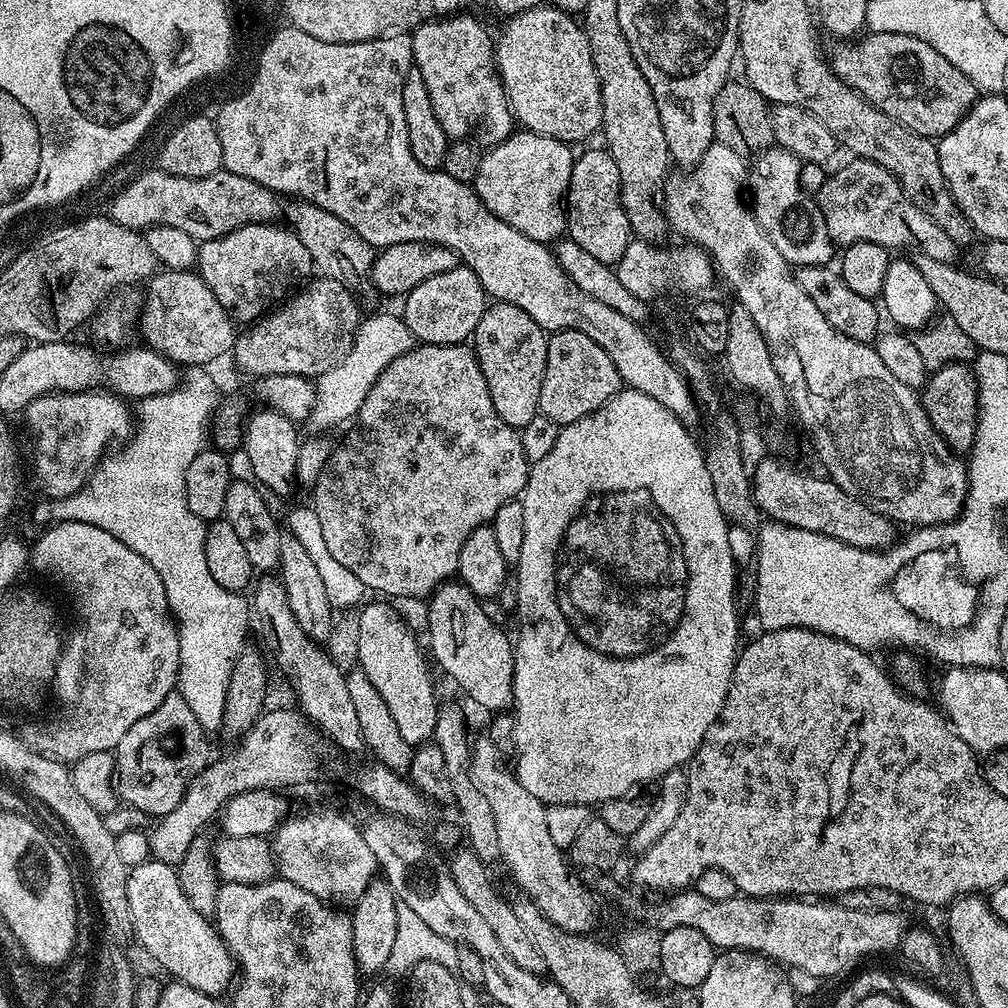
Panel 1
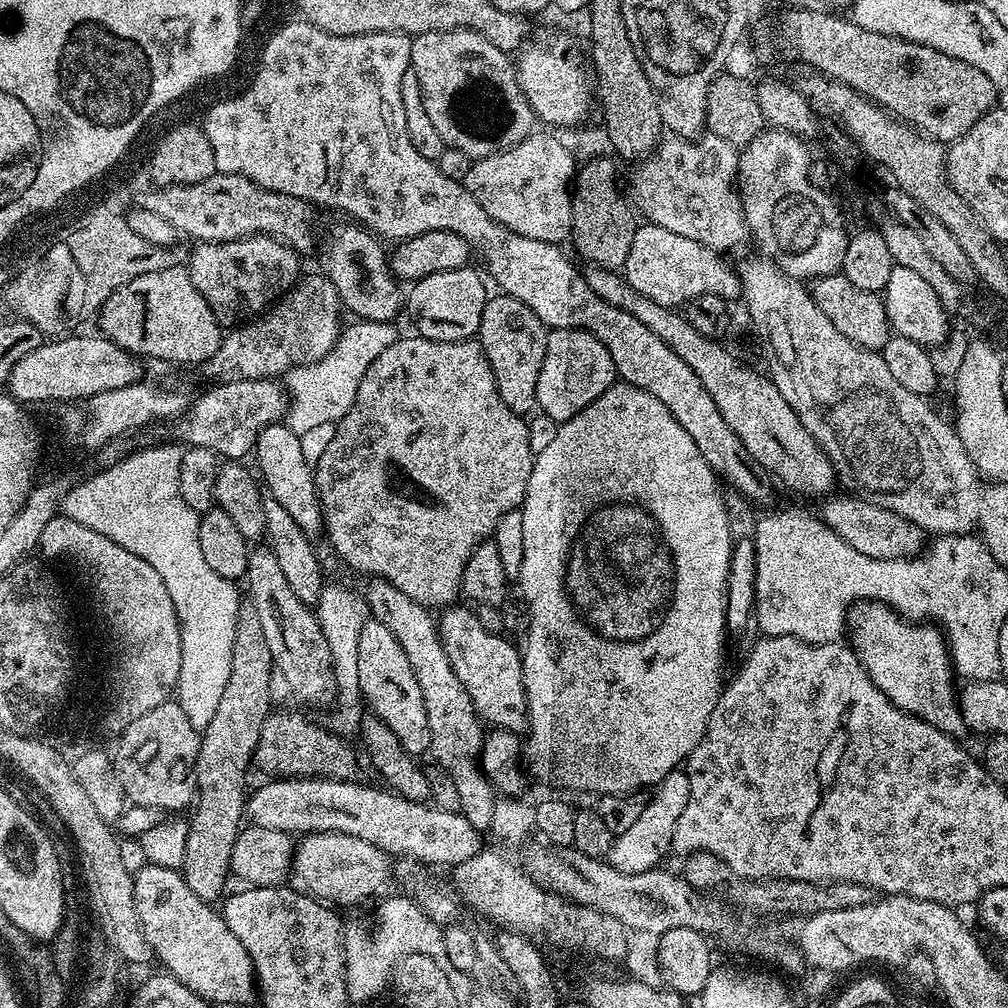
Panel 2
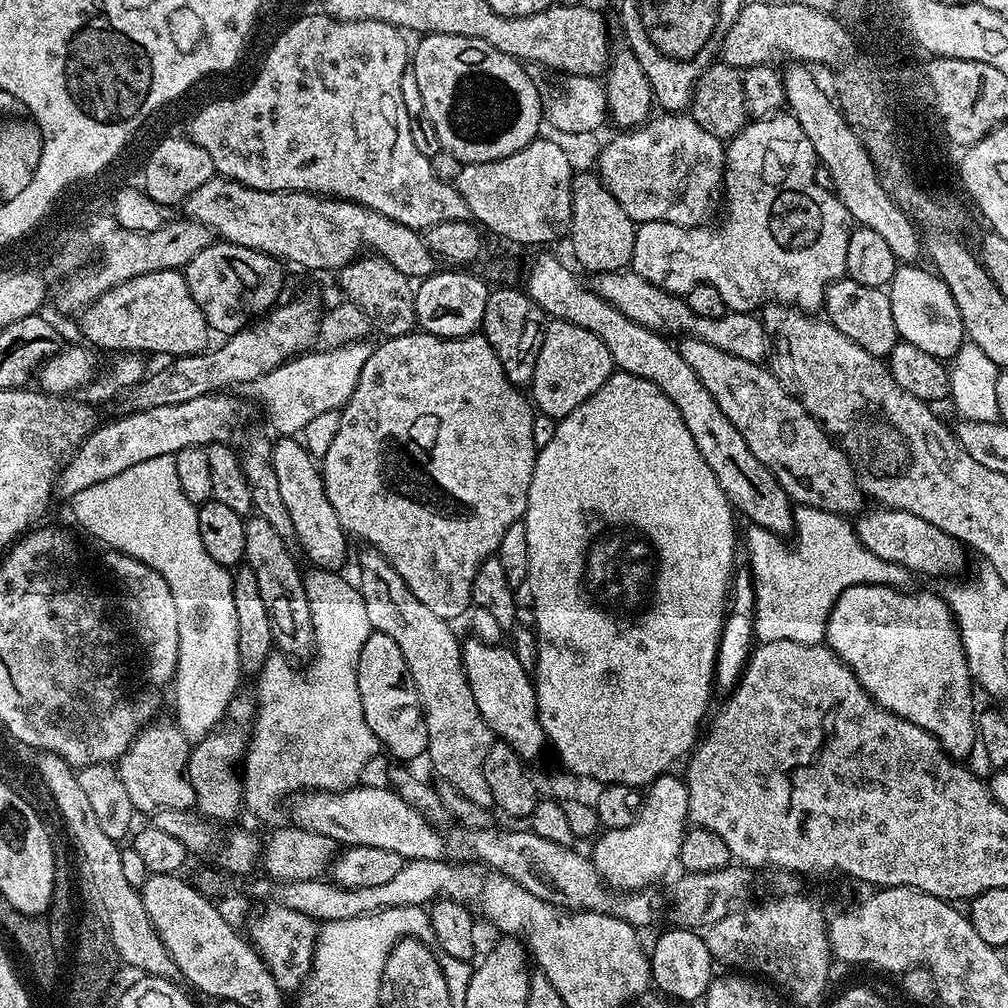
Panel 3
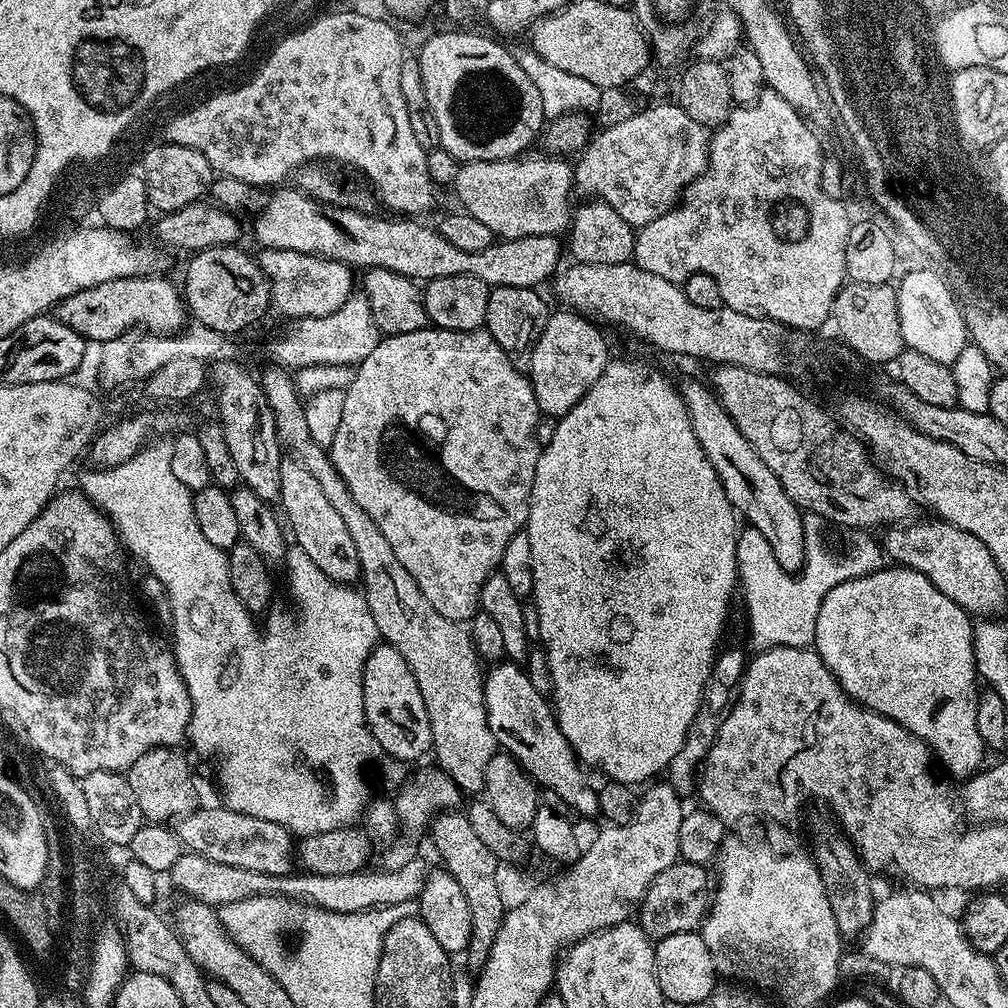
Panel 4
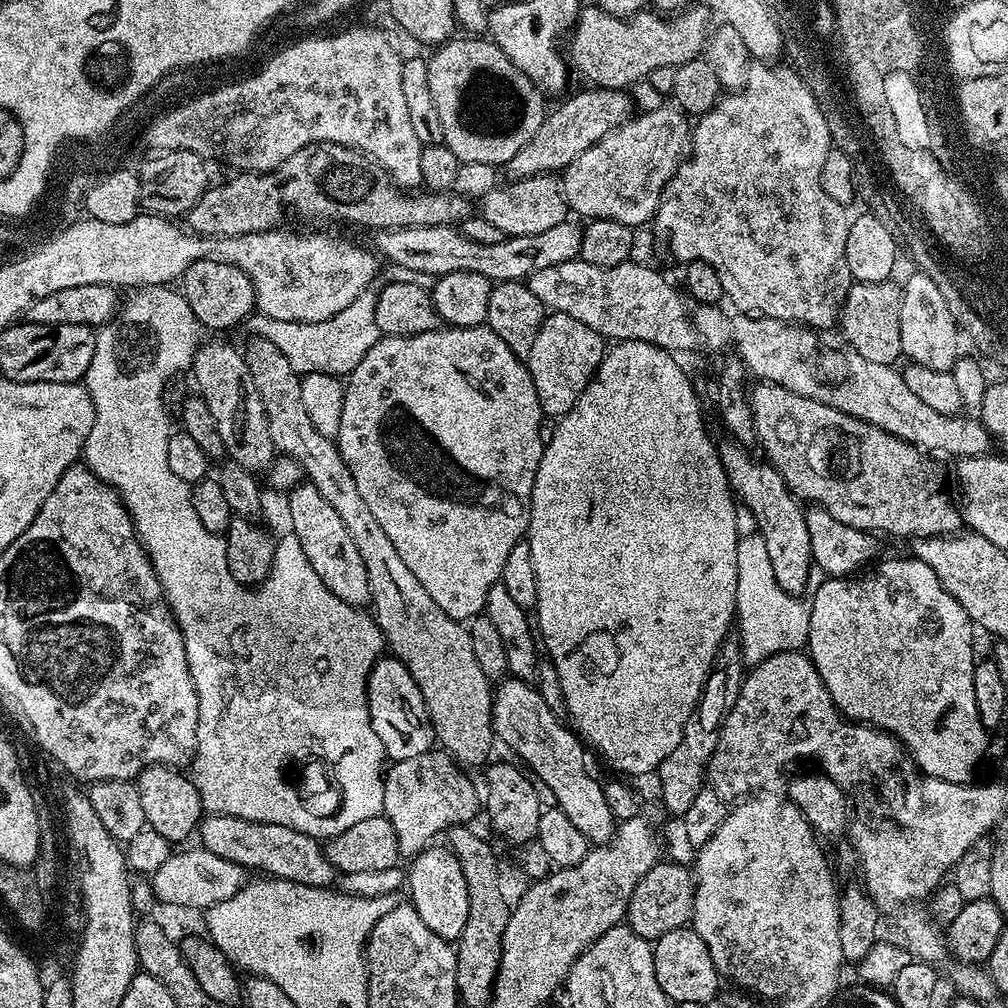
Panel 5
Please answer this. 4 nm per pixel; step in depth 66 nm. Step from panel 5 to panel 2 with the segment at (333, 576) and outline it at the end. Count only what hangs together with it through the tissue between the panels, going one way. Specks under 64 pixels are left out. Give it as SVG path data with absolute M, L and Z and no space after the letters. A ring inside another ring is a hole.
M277 422L266 426L256 439L255 467L267 495L273 496L278 506L284 507L290 513L290 518L294 518L294 522L302 526L306 535L316 538L319 533L321 535L324 527L324 511L320 509L320 495L316 489L313 465L304 457L304 443L301 436L288 428L287 423Z

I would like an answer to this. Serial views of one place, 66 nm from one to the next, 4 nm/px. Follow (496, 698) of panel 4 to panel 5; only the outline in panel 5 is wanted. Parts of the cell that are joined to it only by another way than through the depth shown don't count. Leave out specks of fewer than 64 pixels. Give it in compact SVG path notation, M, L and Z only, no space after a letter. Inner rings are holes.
M515 678L497 683L492 698L492 730L499 743L501 740L517 756L517 761L525 760L520 762L527 765L541 785L544 783L548 787L549 794L556 799L553 800L555 807L563 810L566 818L570 818L570 822L574 822L593 845L611 840L618 820L610 806L606 806L604 784L584 769L585 745L565 721L550 712L536 686Z

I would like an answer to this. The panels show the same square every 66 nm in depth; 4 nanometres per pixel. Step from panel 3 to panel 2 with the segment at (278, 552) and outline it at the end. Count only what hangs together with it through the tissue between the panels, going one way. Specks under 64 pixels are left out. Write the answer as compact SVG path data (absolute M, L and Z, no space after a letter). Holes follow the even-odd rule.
M266 546L253 547L248 556L248 575L246 577L250 596L249 601L261 619L262 631L265 632L269 645L272 665L286 682L290 691L308 704L337 703L336 675L333 672L333 658L329 643L315 613L309 605L302 603L291 589L283 571L278 565L278 558Z

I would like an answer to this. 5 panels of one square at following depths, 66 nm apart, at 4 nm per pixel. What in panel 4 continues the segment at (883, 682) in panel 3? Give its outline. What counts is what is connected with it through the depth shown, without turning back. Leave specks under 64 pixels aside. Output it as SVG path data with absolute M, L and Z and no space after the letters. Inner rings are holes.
M885 566L879 568L877 572L871 572L858 578L850 578L838 586L834 586L834 590L830 590L830 594L826 594L826 598L822 598L822 606L818 610L814 647L824 665L830 670L830 674L834 676L850 699L861 704L863 708L869 708L871 712L877 712L901 724L907 732L914 734L923 744L927 744L932 749L933 757L938 761L939 767L941 764L952 776L967 778L981 771L982 765L985 763L985 761L983 762L984 755L986 755L982 738L978 738L978 722L976 721L978 677L976 675L976 651L972 641L973 635L973 617L957 606L953 600L946 598L946 594L942 594L942 590L938 590L938 586L934 586L934 582L930 582L930 578L926 578L926 574L918 574L918 570L913 568Z

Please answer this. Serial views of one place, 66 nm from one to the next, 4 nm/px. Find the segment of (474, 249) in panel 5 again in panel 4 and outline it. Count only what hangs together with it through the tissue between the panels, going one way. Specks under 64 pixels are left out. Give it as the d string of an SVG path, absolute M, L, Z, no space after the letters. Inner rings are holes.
M284 186L279 190L273 191L276 193L274 193L273 196L261 206L260 213L257 214L256 221L254 221L252 224L252 232L254 235L256 235L256 240L258 243L260 243L259 247L261 249L277 248L278 250L294 250L295 252L310 254L311 256L324 256L328 260L337 260L338 262L347 264L348 267L353 270L385 268L387 272L397 272L403 276L409 276L411 280L417 282L427 282L430 280L437 280L438 278L446 278L447 276L473 276L482 282L486 282L489 289L497 288L498 286L522 286L523 288L539 289L541 287L540 283L542 283L544 279L547 281L549 277L551 277L553 273L555 273L557 269L561 267L560 248L562 252L562 240L560 236L531 236L530 238L500 240L499 242L493 242L493 244L491 244L486 250L478 250L478 254L466 254L464 250L458 250L458 246L453 246L450 242L446 242L446 238L442 238L440 232L435 227L427 228L426 225L420 224L424 222L421 222L419 219L388 218L392 220L386 220L382 216L368 216L372 214L369 214L364 210L357 210L355 208L336 208L332 204L323 204L321 200L313 200L312 197L307 196L305 192L300 191L295 187L292 187L293 189L288 187L289 186Z

